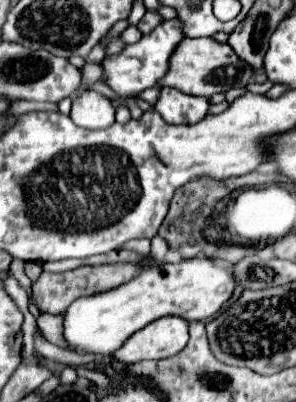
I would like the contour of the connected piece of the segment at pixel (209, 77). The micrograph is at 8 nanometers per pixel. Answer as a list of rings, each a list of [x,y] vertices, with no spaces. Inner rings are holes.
[[[185,38],[181,46],[175,48],[169,60],[169,72],[165,74],[165,78],[159,80],[159,86],[177,88],[179,92],[193,96],[213,96],[219,92],[227,92],[231,88],[247,86],[251,76],[255,74],[245,62],[241,62],[235,56],[229,44],[219,44],[211,38]]]

